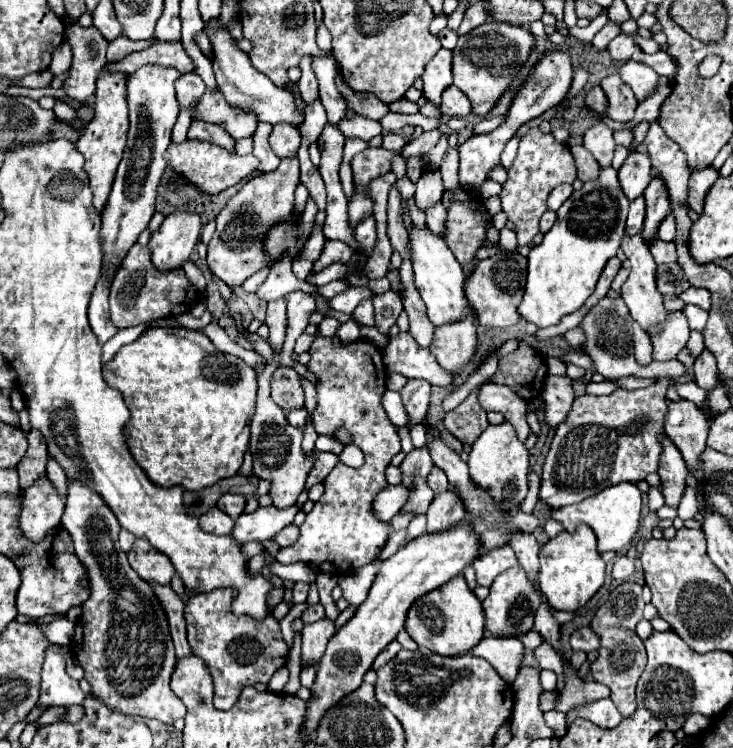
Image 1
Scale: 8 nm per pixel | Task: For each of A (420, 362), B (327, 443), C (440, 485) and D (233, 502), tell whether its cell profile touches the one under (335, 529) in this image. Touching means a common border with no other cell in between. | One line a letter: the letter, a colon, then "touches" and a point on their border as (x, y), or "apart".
A: touches (383, 362)
B: touches (326, 435)
C: apart
D: apart

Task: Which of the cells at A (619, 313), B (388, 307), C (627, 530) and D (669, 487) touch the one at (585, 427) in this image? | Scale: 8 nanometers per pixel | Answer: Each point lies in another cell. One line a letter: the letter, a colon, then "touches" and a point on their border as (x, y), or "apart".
A: touches (662, 376)
B: apart
C: touches (595, 494)
D: touches (661, 450)

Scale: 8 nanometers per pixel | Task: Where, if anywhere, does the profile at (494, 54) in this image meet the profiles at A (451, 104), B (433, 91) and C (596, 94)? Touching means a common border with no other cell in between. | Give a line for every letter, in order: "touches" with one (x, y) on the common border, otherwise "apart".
A: touches (465, 95)
B: touches (451, 68)
C: apart

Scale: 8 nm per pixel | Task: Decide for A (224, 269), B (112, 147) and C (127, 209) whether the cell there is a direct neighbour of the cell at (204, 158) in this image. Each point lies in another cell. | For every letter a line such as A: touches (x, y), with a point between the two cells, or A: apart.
A: touches (247, 178)
B: apart
C: touches (165, 154)

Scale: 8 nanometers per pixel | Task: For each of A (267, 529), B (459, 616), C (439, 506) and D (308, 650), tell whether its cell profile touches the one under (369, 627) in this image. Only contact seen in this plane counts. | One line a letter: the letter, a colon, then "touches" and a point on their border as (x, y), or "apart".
A: apart
B: touches (427, 594)
C: touches (446, 529)
D: touches (327, 644)

